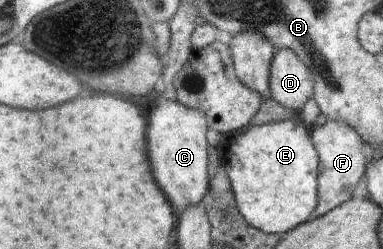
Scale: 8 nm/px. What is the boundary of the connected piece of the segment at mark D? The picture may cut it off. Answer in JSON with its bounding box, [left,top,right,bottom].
[269,48,316,113]

